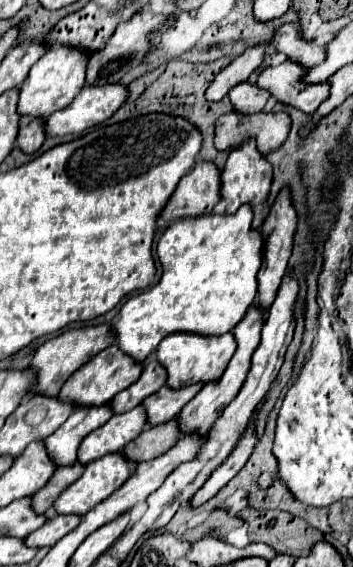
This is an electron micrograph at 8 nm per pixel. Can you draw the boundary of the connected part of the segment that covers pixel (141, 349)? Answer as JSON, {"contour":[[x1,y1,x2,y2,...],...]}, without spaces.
{"contour":[[243,206,241,212,233,216,207,214,171,222,157,242,157,256,163,266,161,280,147,292,129,298,119,310,119,320,111,326,119,350,131,356,133,362,141,364,169,334,187,332,199,336,219,336,231,332,243,320,247,308,257,296,257,272,261,268,261,234,259,230,251,228,251,222,253,212,249,210,249,206]]}

